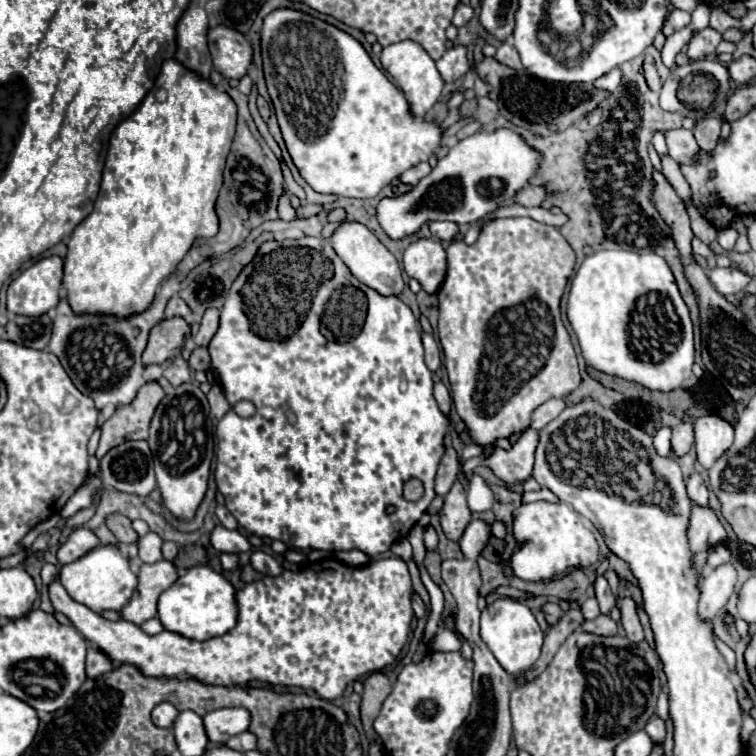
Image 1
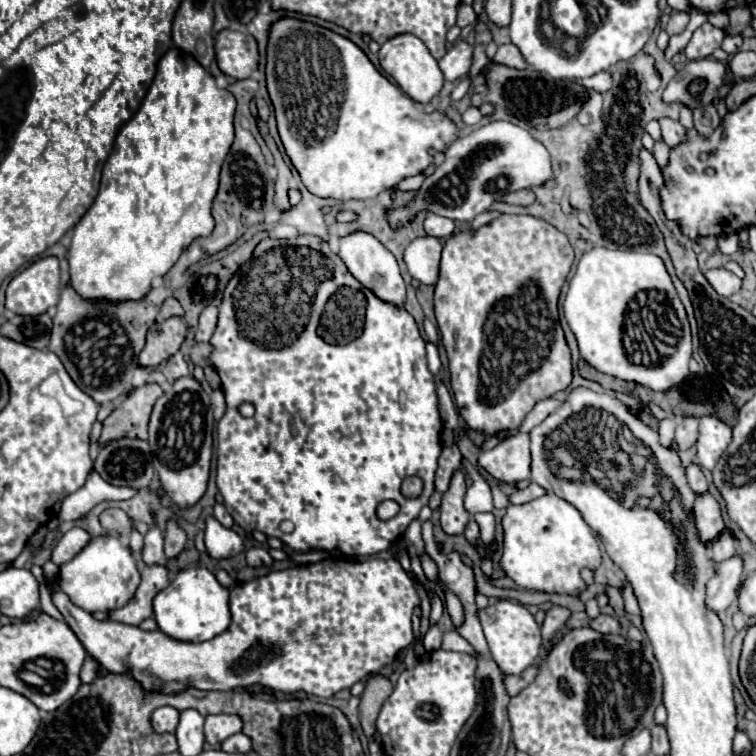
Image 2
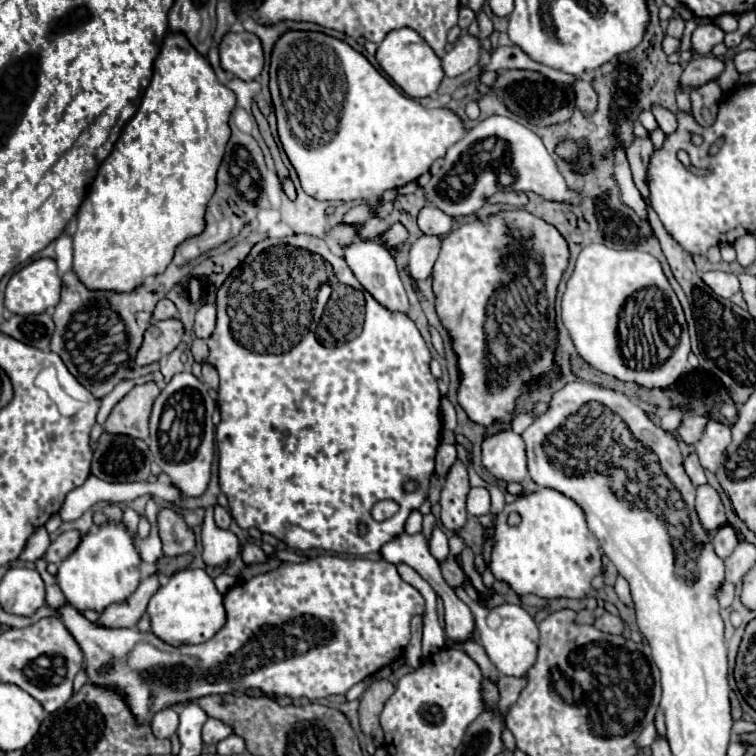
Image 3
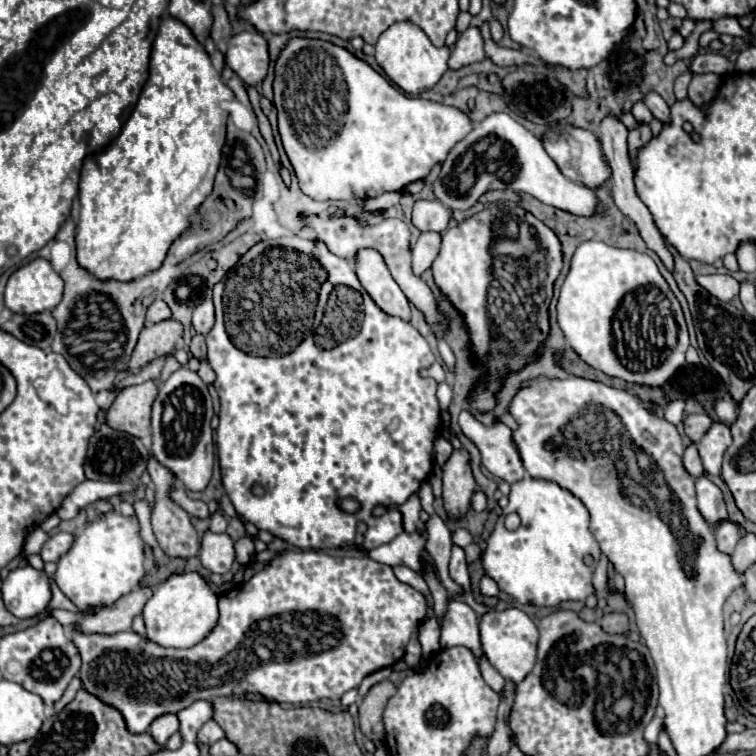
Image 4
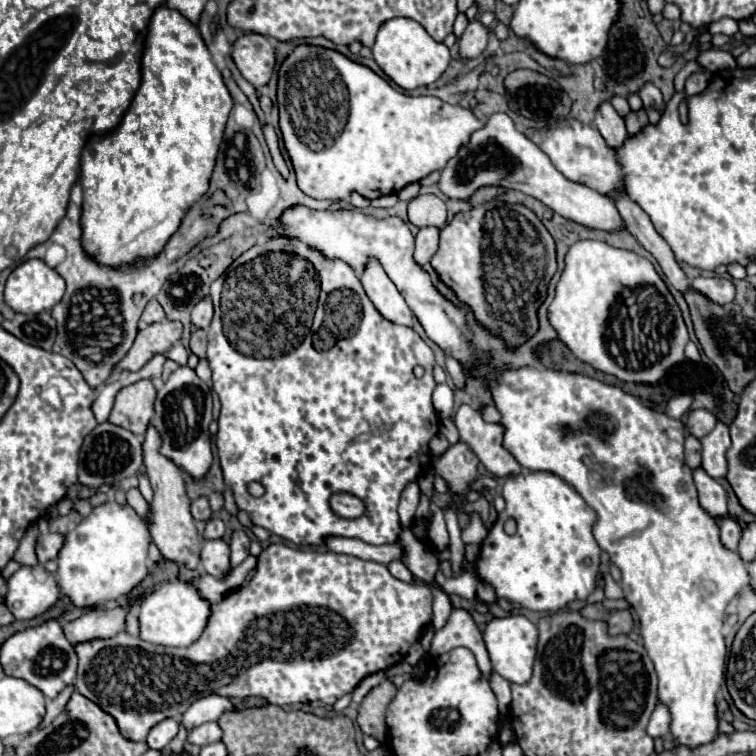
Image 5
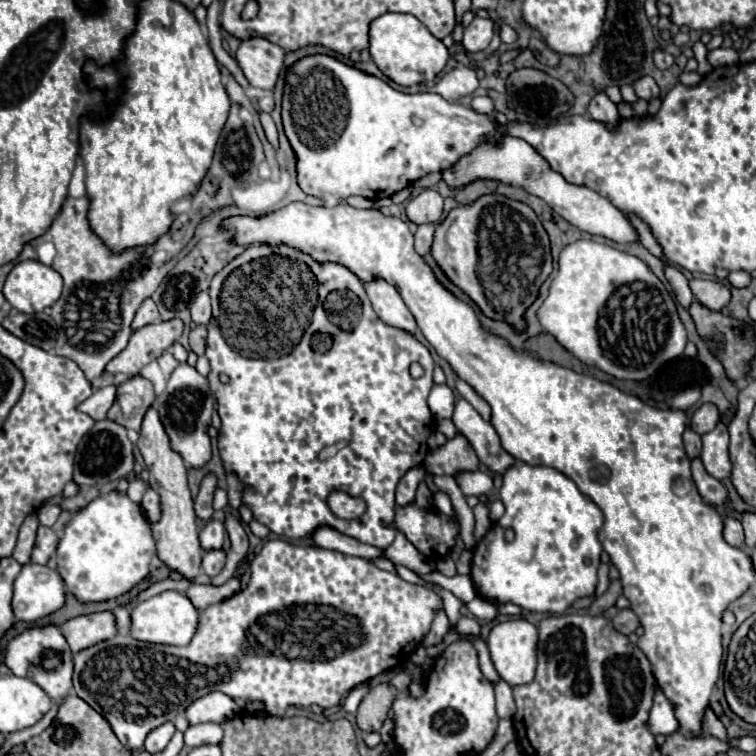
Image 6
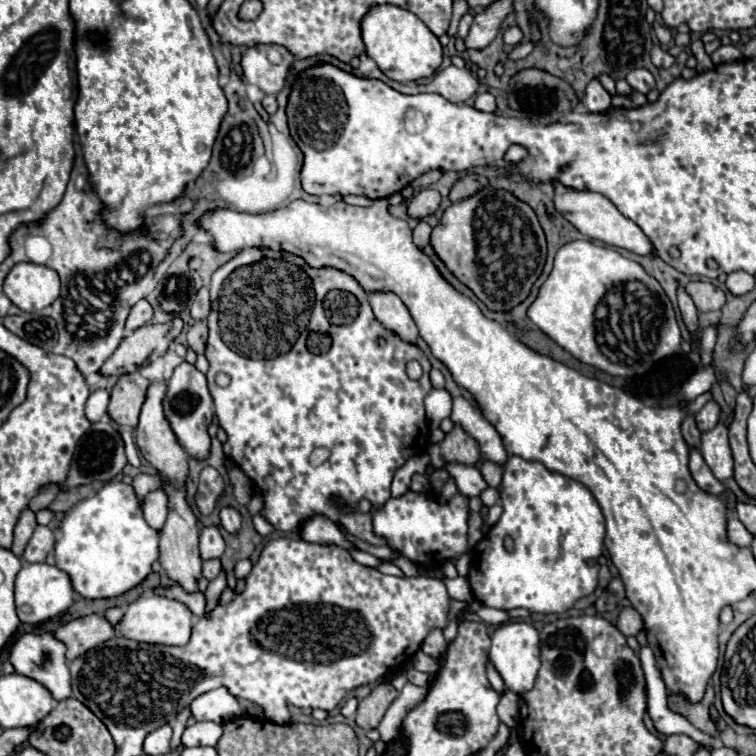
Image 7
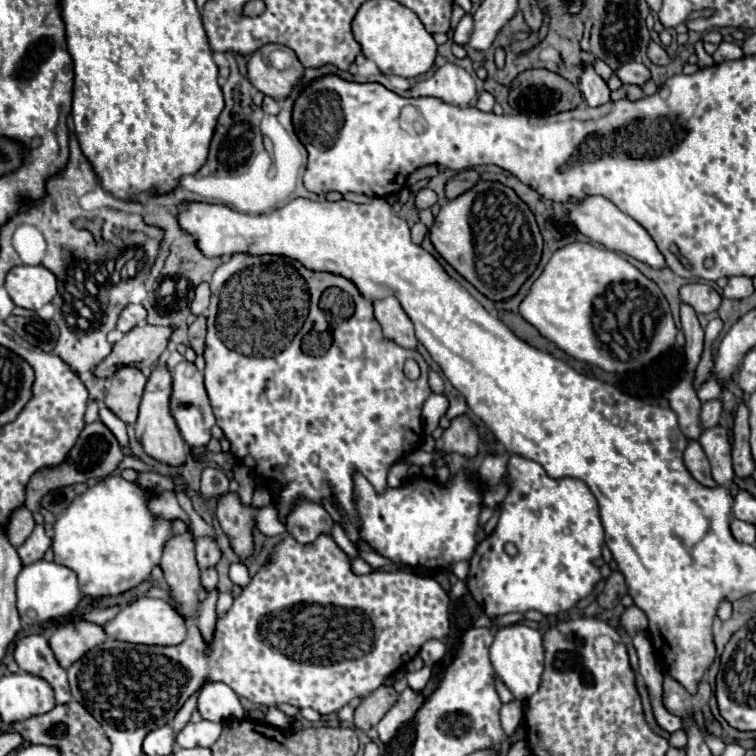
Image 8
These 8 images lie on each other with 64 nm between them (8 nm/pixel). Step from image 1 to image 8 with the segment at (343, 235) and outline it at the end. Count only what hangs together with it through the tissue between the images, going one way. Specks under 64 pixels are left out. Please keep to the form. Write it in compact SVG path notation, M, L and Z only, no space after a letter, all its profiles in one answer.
M396 298L376 300L374 314L376 314L376 320L380 322L386 338L390 338L392 342L396 342L402 348L410 348L410 350L416 348L418 340L414 336L414 326Z

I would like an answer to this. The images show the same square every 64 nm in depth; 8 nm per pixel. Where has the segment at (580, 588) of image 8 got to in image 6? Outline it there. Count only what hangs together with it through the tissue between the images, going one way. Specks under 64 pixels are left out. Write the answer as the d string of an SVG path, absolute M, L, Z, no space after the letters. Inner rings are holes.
M514 462L504 472L504 484L500 488L500 500L506 508L504 516L486 532L476 544L472 558L472 582L478 594L494 604L516 604L528 612L550 612L564 614L578 598L592 596L596 588L596 572L600 566L602 546L598 530L602 528L604 516L600 508L584 496L578 486L562 472L548 466L532 466L526 462ZM504 530L514 530L514 540L504 540Z

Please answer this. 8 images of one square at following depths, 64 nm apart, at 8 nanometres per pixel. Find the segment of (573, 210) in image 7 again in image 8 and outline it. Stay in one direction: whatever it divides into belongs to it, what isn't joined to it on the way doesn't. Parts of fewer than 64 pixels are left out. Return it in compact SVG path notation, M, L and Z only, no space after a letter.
M604 196L586 198L584 202L576 204L570 210L570 220L592 242L600 242L600 244L604 244L606 248L610 248L614 252L622 252L626 256L632 256L634 260L640 260L640 262L648 264L654 270L666 268L666 260L664 260L662 252L658 250L656 242L652 240L652 236L636 220L632 220L632 216L628 216L626 212L620 212L608 198L604 198Z

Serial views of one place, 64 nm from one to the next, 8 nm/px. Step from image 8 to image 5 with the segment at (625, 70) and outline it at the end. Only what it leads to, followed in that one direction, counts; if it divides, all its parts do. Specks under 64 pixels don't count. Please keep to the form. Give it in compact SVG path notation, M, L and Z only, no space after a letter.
M644 84L644 88L640 88L638 96L642 98L644 108L656 108L656 110L662 112L662 108L664 108L664 100L662 100L660 90L658 90L654 84Z

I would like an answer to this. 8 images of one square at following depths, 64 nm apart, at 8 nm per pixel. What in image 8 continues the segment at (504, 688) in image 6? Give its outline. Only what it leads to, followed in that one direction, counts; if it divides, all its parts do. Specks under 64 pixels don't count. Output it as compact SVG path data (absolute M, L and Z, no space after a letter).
M518 700L504 704L500 710L500 718L502 718L502 728L504 728L506 736L512 736L522 720L522 704Z

